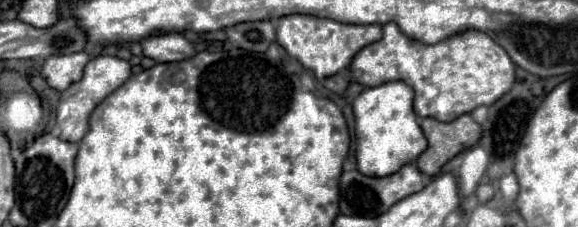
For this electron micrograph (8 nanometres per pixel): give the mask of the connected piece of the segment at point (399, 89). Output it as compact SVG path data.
M387 82L375 88L365 88L353 100L355 136L357 136L357 168L367 176L395 174L401 166L417 160L427 150L427 138L413 110L413 90L405 82Z

